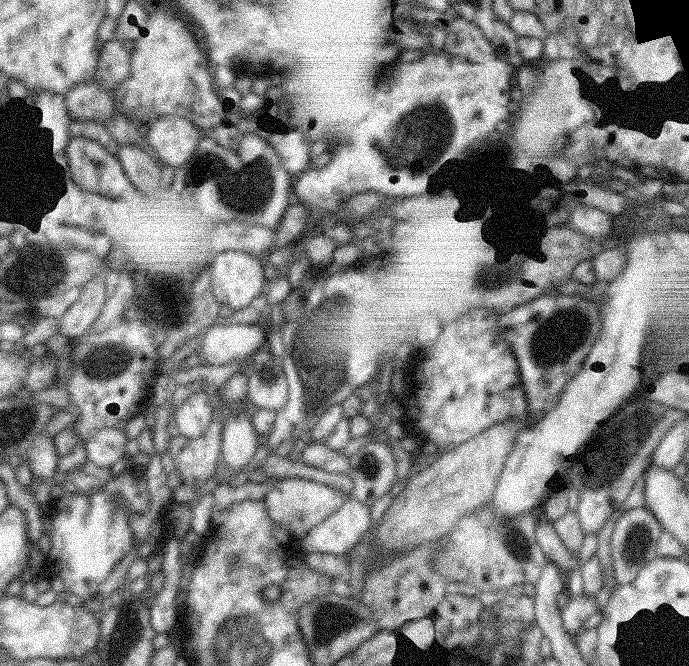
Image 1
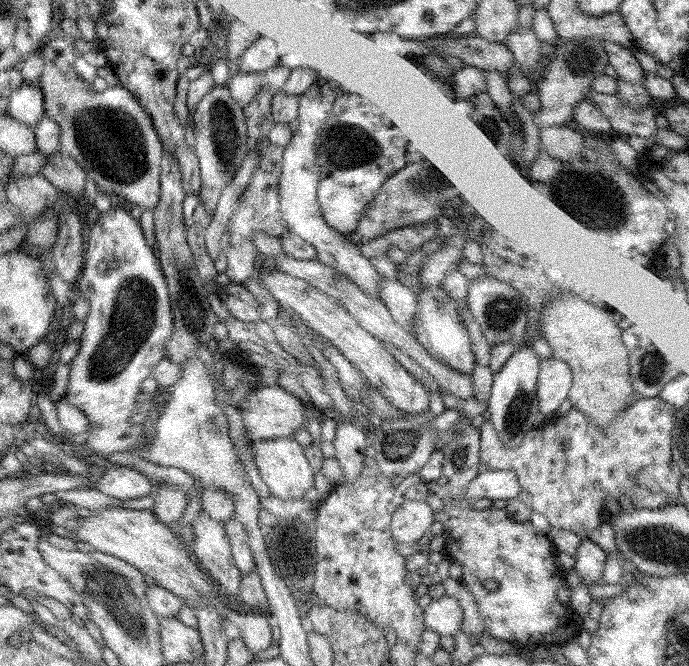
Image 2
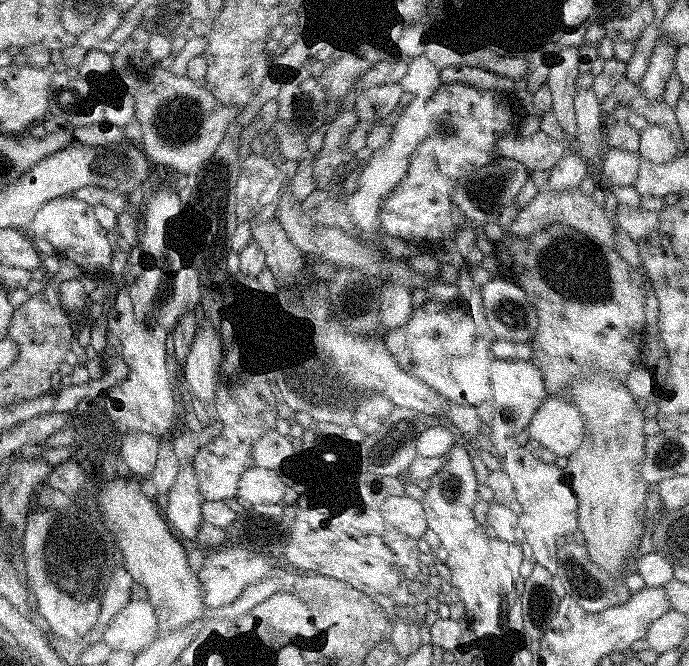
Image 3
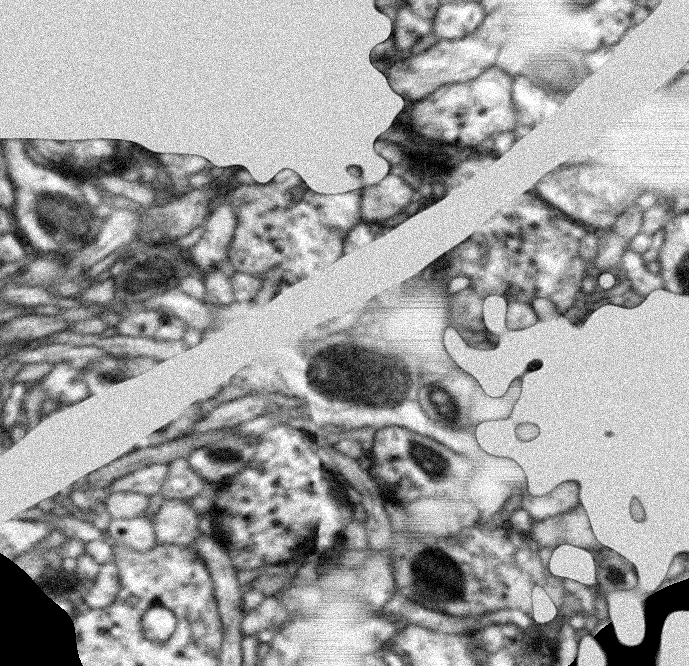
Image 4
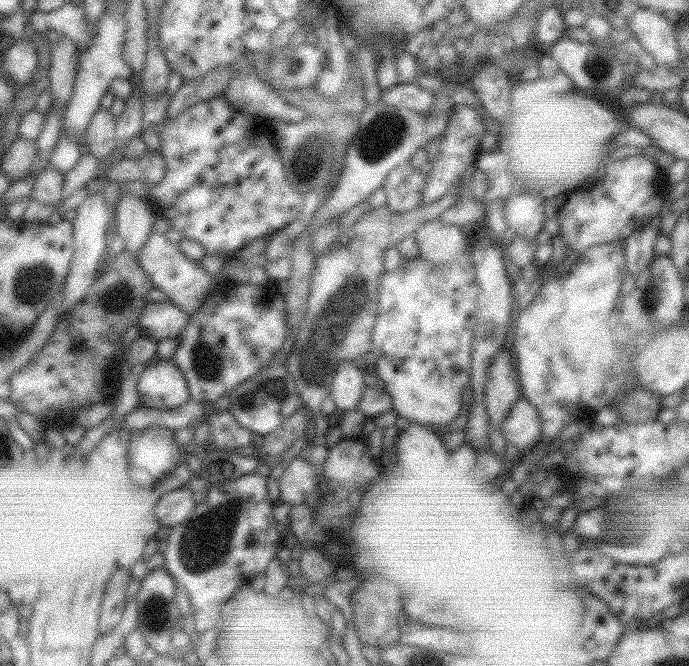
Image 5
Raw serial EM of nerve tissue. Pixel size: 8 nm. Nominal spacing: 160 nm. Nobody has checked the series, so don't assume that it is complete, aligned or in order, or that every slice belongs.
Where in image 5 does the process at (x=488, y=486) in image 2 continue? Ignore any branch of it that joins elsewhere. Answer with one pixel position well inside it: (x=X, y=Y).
(x=175, y=507)

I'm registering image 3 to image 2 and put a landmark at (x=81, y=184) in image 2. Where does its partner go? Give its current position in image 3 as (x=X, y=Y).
(x=131, y=148)

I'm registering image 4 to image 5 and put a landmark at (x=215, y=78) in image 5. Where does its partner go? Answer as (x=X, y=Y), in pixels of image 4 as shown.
(x=200, y=564)

